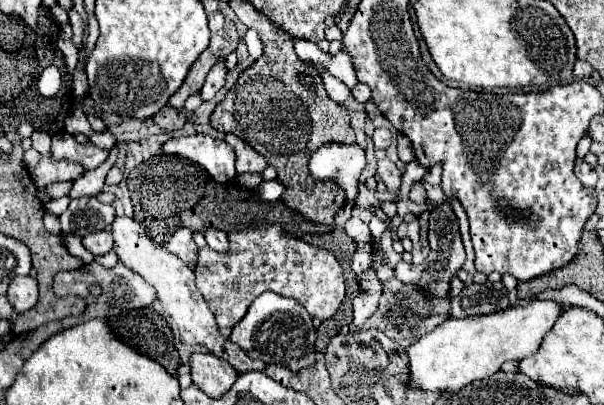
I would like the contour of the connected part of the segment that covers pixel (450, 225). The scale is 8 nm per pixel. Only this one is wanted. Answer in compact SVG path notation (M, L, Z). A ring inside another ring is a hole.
M442 202L438 206L434 206L430 210L430 228L428 228L428 242L430 242L430 254L424 260L424 264L398 264L396 266L396 278L402 280L404 284L414 284L420 290L424 290L430 296L440 296L446 298L448 296L448 282L452 276L456 276L456 272L462 268L466 254L464 254L464 246L460 240L460 232L458 232L458 220L450 208L448 202Z

